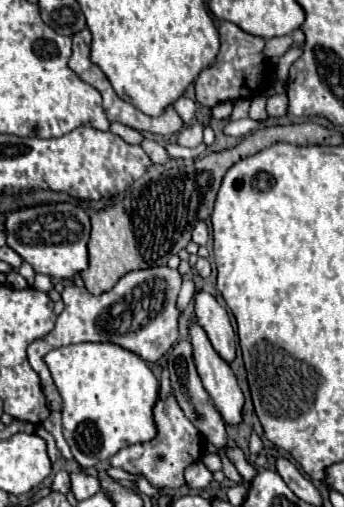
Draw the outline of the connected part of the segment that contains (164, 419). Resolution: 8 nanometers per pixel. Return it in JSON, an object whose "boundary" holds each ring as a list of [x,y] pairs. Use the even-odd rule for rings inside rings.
{"boundary":[[[168,396],[166,400],[158,398],[153,409],[154,421],[158,429],[156,438],[150,442],[122,448],[118,454],[110,458],[110,466],[118,466],[128,472],[138,472],[160,490],[184,486],[184,468],[192,462],[198,462],[200,456],[204,454],[204,436],[198,434],[198,430],[190,424],[188,418],[184,418],[184,414],[178,412],[180,410],[174,396]]]}

